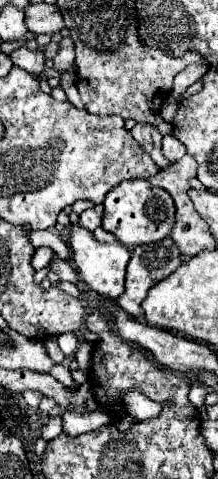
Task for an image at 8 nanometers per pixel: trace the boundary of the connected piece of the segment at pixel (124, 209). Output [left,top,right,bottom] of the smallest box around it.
[102,178,174,246]

